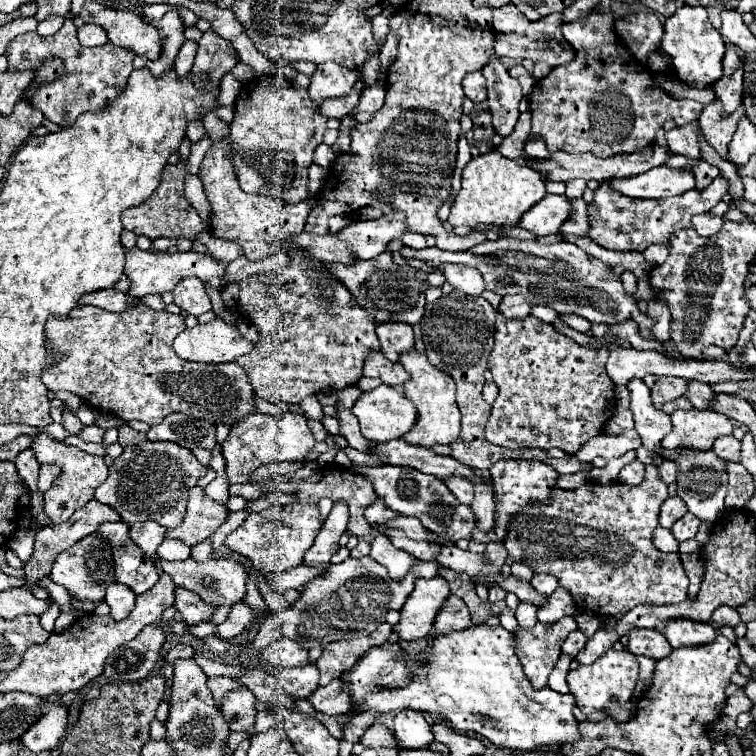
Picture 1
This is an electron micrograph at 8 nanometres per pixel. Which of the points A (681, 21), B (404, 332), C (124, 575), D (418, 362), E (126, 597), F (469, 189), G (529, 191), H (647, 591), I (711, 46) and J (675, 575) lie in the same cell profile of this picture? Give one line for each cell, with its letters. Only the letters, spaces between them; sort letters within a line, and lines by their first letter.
A I
B
C
D
E
F G
H J

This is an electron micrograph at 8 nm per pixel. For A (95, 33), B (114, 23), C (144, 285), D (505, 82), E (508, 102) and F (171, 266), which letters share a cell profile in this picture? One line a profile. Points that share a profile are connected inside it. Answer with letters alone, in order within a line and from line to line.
A
B
C F
D E

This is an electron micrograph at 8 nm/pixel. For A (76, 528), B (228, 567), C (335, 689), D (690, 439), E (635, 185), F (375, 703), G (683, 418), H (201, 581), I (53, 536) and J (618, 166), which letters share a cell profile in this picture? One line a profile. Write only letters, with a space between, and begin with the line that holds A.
A I
B H
C
D G
E
F
J

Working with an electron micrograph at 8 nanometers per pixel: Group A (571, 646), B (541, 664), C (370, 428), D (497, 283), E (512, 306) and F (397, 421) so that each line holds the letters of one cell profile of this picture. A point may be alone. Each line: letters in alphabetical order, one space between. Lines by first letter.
A
B
C F
D
E

